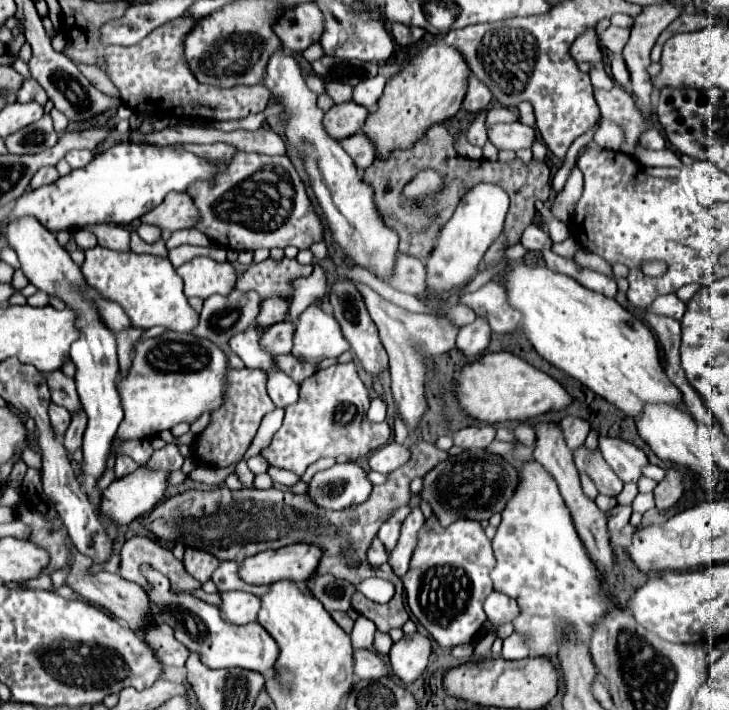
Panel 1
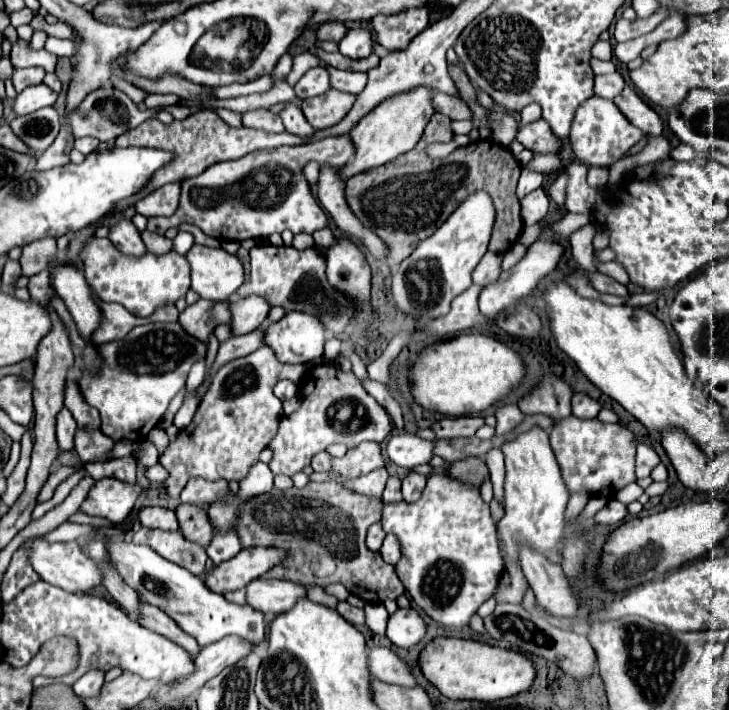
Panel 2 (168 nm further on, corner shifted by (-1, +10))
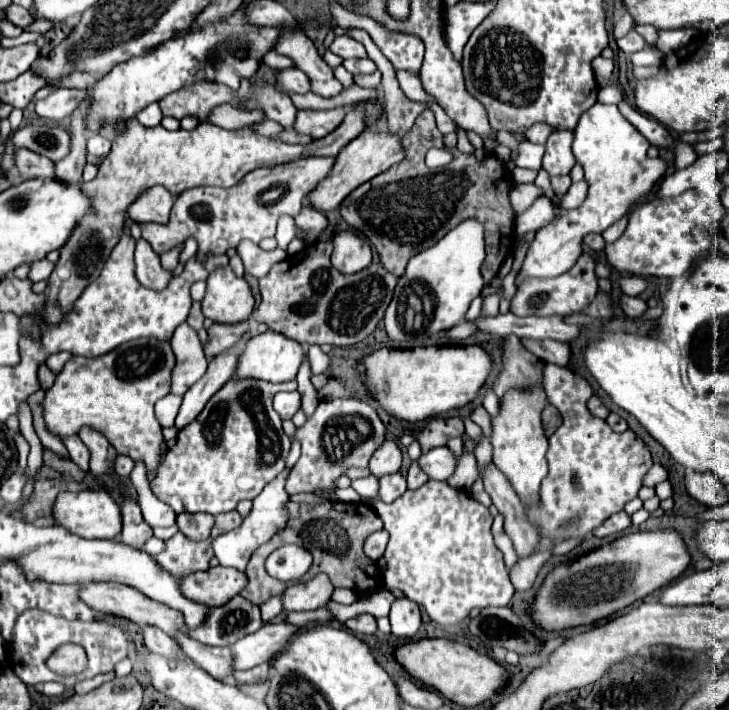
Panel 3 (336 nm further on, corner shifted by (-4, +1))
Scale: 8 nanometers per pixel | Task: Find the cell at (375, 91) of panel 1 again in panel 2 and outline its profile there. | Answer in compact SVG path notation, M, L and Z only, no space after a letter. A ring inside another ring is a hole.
M322 65L322 67L328 69L330 81L332 81L332 89L336 89L336 91L358 95L366 87L366 75L364 73L340 71L340 69L332 69L330 65Z

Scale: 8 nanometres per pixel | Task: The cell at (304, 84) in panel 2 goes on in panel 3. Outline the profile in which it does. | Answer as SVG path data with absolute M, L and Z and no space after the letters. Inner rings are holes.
M289 68L289 70L277 72L277 84L283 86L285 90L293 90L297 94L311 92L311 80L299 68Z

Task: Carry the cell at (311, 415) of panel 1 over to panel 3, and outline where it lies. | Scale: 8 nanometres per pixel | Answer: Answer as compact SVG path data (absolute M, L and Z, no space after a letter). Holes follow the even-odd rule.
M335 398L331 402L319 402L313 416L295 430L293 440L301 444L301 458L289 472L285 490L289 494L313 492L315 488L331 488L349 466L367 468L373 452L385 442L385 424L367 402L357 398Z

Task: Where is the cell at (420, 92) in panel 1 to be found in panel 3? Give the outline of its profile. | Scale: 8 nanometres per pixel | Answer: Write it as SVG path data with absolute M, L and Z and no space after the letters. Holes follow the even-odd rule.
M387 128L379 130L379 132L371 132L365 130L363 134L359 134L353 142L349 142L339 156L335 158L335 166L331 170L331 174L307 196L307 202L313 204L317 210L333 210L339 208L339 204L343 202L343 198L355 190L357 186L361 186L363 182L371 180L373 176L389 170L391 166L399 164L405 158L405 148L403 148L403 136L401 134L391 134Z

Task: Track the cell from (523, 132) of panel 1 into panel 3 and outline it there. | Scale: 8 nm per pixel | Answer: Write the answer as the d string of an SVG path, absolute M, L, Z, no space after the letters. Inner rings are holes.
M555 130L547 142L545 142L545 156L543 156L543 168L549 176L557 174L569 174L575 166L575 158L571 152L573 132L569 130Z

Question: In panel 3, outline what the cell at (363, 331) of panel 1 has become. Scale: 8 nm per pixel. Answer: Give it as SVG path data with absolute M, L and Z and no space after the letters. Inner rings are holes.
M337 232L331 262L341 274L355 274L371 264L371 248L353 232Z

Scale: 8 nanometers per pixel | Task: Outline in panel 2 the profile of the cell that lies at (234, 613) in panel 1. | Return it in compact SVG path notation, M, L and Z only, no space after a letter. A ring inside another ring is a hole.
M256 579L246 589L248 605L266 615L284 613L292 609L300 597L306 597L306 587L288 579Z

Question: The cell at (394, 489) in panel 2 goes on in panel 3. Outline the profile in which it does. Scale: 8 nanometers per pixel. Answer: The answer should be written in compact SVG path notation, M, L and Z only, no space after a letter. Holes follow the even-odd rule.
M399 472L379 478L379 498L387 504L397 500L405 490L407 490L407 482Z

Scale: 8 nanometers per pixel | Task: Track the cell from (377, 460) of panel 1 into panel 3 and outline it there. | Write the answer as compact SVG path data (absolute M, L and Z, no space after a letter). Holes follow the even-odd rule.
M447 446L429 450L427 454L423 454L417 460L417 464L433 480L447 480L453 474L455 466L457 466L455 458L453 458L453 454L451 454L451 450Z

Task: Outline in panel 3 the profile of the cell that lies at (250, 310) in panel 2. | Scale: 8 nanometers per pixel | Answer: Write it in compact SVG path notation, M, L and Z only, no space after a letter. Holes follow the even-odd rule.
M249 320L237 322L237 324L213 324L209 328L209 340L205 344L205 354L207 358L213 358L213 354L227 352L233 348L247 332L251 330Z

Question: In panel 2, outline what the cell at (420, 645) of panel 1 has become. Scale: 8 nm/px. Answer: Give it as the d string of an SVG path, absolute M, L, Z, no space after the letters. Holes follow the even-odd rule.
M398 607L388 619L386 637L402 649L410 649L410 647L418 645L422 641L424 633L426 633L426 623L414 607L410 607L410 609Z

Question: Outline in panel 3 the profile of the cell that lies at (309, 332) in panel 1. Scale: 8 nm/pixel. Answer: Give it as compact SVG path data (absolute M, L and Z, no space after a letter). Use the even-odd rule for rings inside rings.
M265 332L265 334L257 334L253 336L247 344L245 350L239 356L239 370L235 372L235 376L251 376L251 378L261 378L267 382L287 382L293 380L303 364L303 360L307 358L307 350L305 344L287 338L279 332Z

